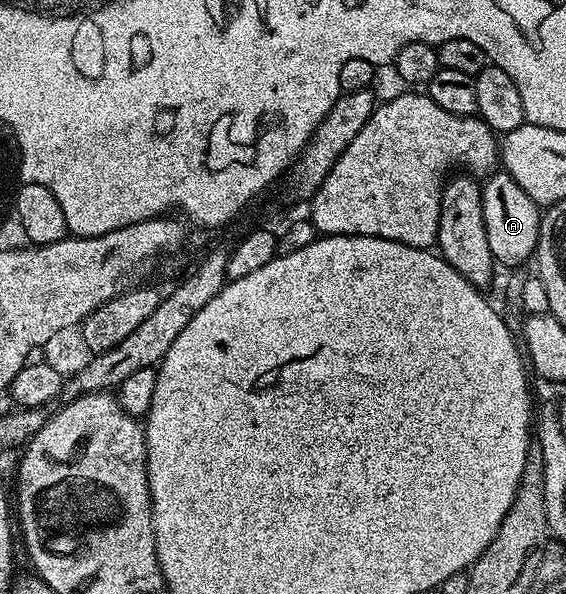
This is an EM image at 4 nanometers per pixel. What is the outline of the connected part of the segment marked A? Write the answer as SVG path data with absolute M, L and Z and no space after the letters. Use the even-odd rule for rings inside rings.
M504 170L493 173L481 185L484 206L484 230L488 234L488 250L492 250L495 261L506 270L525 264L537 253L538 231L542 225L542 212L514 179Z

